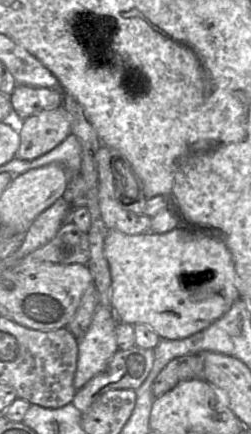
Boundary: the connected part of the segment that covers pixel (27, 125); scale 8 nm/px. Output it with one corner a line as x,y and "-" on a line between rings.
62,106
33,114
18,124
20,145
16,157
36,159
58,146
70,133
70,116

